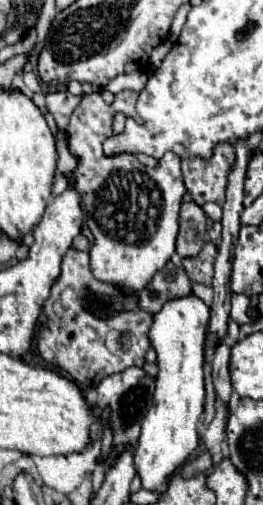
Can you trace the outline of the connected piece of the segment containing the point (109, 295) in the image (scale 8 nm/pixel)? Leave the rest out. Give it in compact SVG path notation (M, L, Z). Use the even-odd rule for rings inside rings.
M67 250L61 262L61 276L53 284L43 312L49 320L37 334L39 354L51 366L67 372L77 384L95 386L105 376L145 364L145 352L151 346L147 338L151 314L137 306L137 296L125 296L115 286L99 282L89 270L89 252ZM111 330L121 334L119 354L107 348L107 334Z

